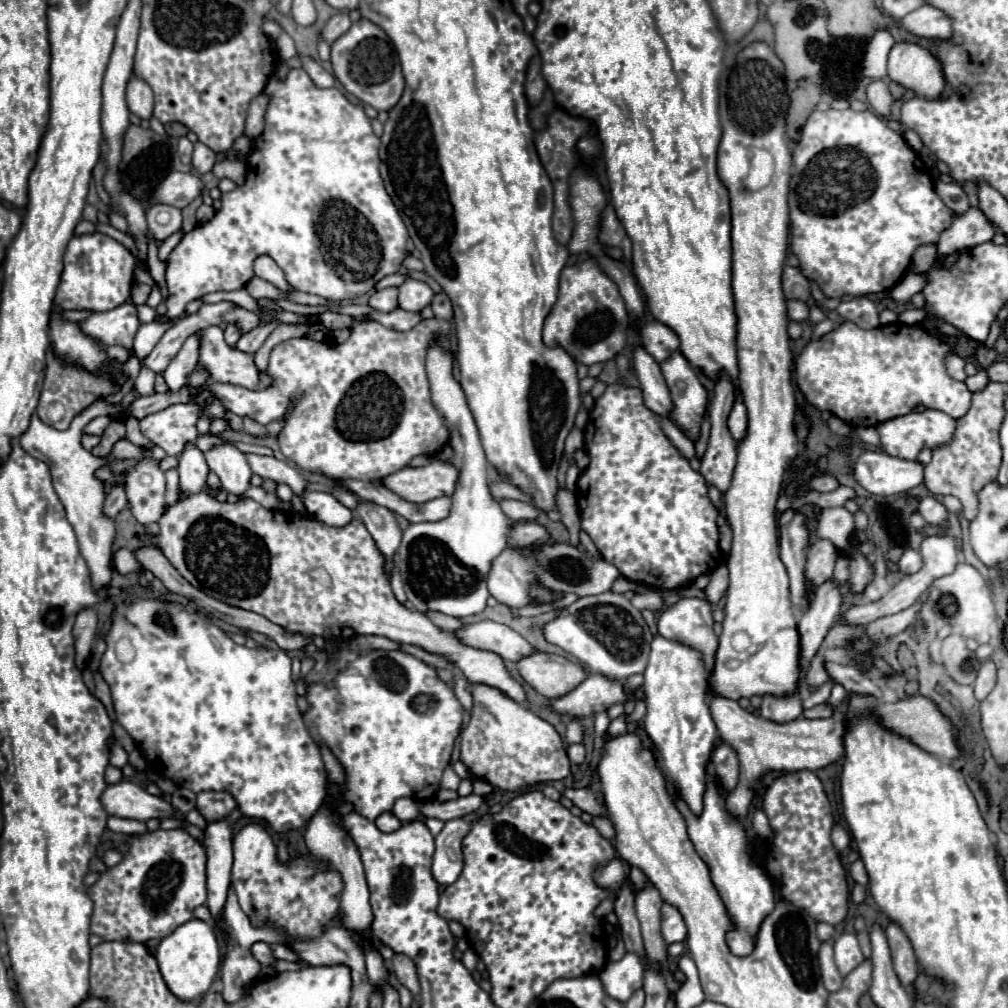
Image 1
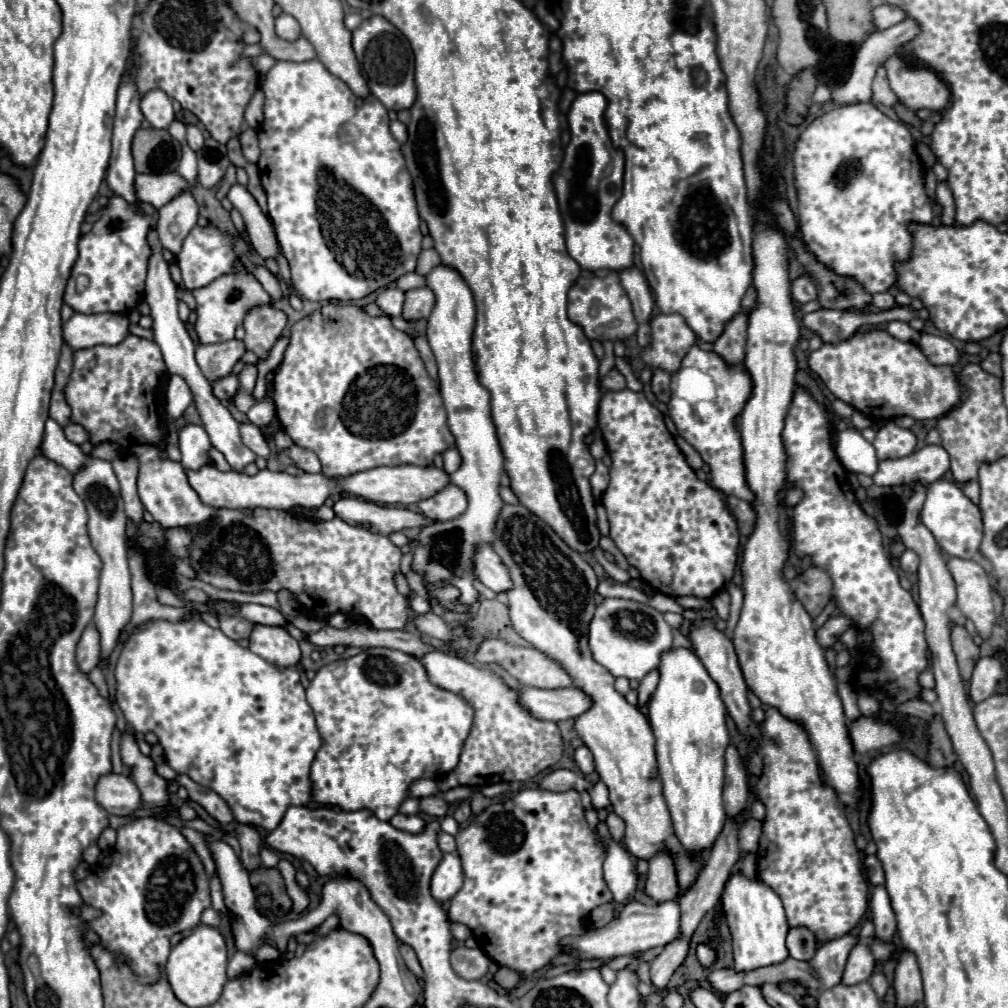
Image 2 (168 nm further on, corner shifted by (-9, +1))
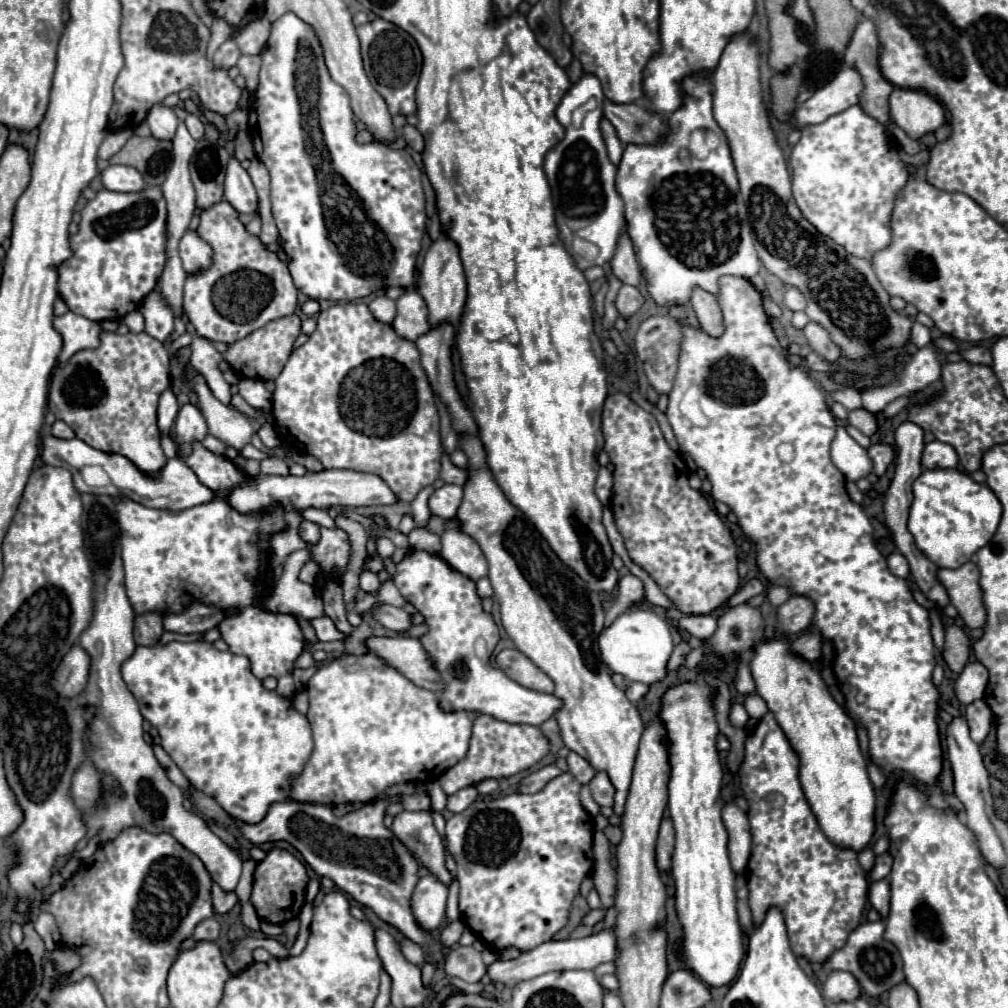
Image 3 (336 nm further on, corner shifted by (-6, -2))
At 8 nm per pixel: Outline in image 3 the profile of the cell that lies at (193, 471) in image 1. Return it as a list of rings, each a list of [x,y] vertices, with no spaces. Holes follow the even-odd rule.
[[[183,403],[175,421],[175,439],[181,455],[189,455],[191,443],[201,441],[207,435],[207,423],[201,411],[193,403]]]

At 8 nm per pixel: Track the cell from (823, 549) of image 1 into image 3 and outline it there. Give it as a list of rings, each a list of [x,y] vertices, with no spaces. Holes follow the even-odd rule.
[[[797,595],[789,597],[789,601],[777,609],[779,631],[783,635],[795,635],[805,631],[811,625],[813,611],[815,607],[807,597],[797,597]]]

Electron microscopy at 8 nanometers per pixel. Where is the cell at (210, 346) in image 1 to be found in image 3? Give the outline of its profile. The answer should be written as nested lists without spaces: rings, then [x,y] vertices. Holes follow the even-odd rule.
[[[221,201],[201,211],[197,235],[213,249],[211,267],[187,275],[185,281],[183,309],[197,335],[231,345],[269,321],[295,313],[299,291],[287,263],[281,261],[277,253],[271,253],[257,235],[245,229],[231,203]]]

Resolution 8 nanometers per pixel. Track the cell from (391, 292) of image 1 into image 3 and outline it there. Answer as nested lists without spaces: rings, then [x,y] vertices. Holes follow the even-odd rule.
[[[385,295],[375,297],[369,303],[369,309],[375,315],[375,319],[381,321],[381,323],[391,323],[395,319],[395,301],[389,299],[389,297],[385,297]]]

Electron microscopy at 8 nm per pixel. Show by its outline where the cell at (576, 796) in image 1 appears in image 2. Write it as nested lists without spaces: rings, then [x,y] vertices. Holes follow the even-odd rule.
[[[554,770],[540,782],[540,786],[552,792],[566,792],[572,788],[576,792],[590,790],[590,782],[580,772],[574,772],[574,770]]]

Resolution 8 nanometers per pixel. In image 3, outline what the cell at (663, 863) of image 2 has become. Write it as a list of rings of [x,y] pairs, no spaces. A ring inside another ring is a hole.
[[[667,817],[667,819],[661,821],[659,839],[657,839],[657,867],[661,871],[669,871],[671,869],[673,845],[675,845],[675,829],[673,829],[673,821]]]

